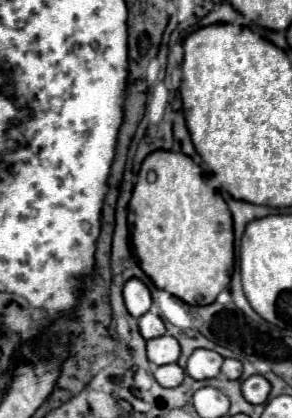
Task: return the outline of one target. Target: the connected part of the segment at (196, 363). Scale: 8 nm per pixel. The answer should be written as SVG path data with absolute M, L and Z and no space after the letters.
M195 349L187 361L187 373L193 379L213 379L221 375L223 357L217 351Z

